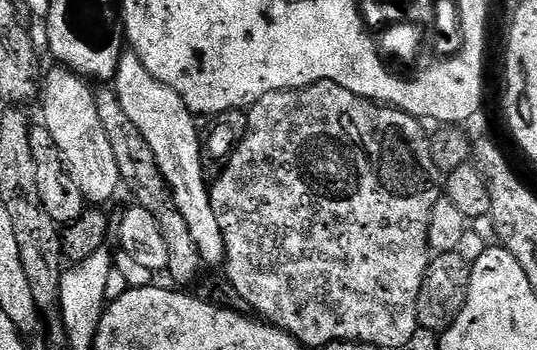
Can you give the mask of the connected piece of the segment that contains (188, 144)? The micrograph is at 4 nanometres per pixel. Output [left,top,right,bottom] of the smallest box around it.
[111,49,225,268]

